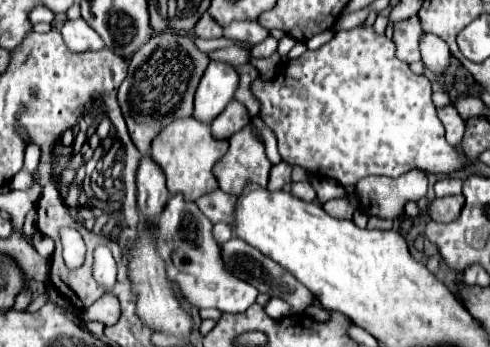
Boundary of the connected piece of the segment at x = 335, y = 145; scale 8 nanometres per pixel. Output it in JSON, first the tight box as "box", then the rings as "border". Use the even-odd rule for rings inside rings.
{"box":[251,25,469,187],"border":[[[371,25],[355,27],[351,31],[337,31],[333,39],[321,49],[305,51],[299,59],[285,61],[271,81],[263,81],[261,77],[257,77],[251,83],[251,93],[261,103],[259,117],[275,133],[283,161],[299,165],[309,173],[333,179],[343,187],[355,185],[369,175],[399,177],[411,169],[435,175],[453,175],[469,167],[469,161],[445,141],[443,123],[439,121],[437,109],[431,101],[431,81],[425,75],[415,75],[405,61],[399,61],[395,55],[395,43],[385,35],[375,33]],[[321,69],[333,69],[333,73],[345,75],[327,79],[325,73],[331,71]],[[333,99],[361,99],[361,105],[357,109],[347,109],[347,113],[339,113],[337,137],[333,137]]]}

